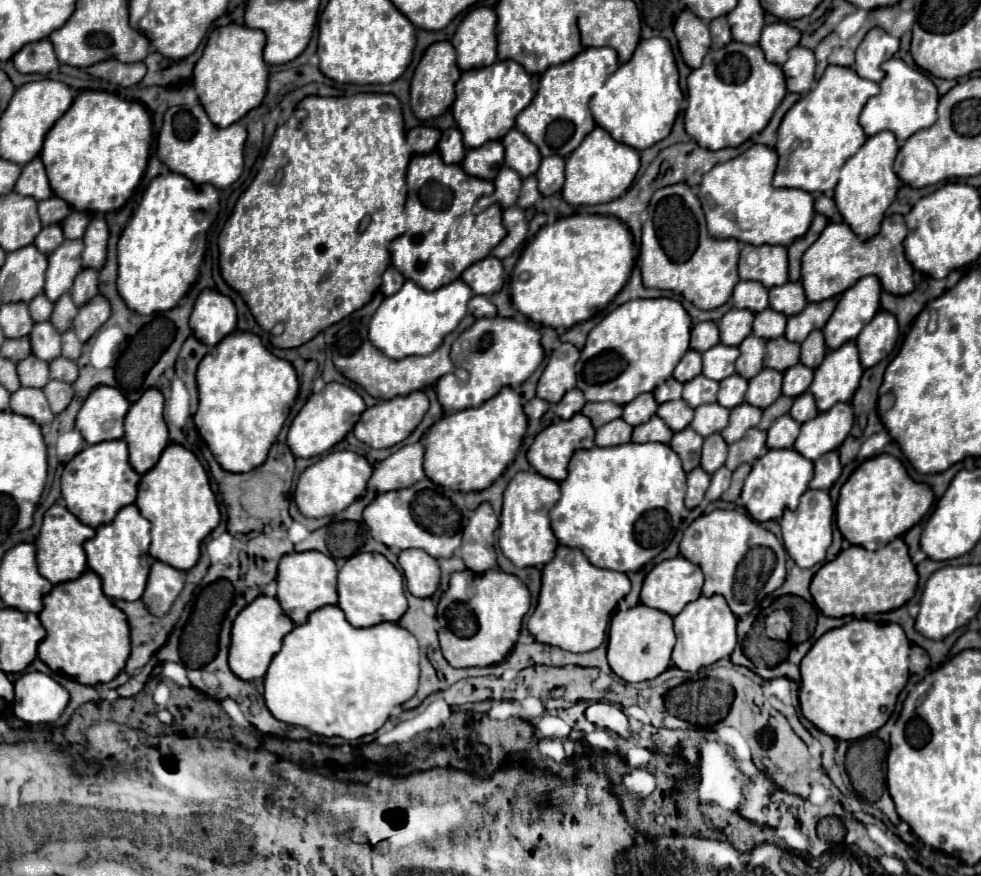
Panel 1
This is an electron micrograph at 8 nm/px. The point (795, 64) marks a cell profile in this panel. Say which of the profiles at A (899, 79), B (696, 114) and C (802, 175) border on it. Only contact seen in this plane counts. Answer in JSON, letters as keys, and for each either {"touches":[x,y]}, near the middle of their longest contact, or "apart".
{"A":"apart","B":{"touches":[785,78]},"C":{"touches":[809,89]}}

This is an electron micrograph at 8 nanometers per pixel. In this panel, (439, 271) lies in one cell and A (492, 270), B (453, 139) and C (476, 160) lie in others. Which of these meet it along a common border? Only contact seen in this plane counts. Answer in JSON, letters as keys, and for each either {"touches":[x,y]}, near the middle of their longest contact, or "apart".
{"A":{"touches":[473,263]},"B":{"touches":[444,160]},"C":{"touches":[475,176]}}

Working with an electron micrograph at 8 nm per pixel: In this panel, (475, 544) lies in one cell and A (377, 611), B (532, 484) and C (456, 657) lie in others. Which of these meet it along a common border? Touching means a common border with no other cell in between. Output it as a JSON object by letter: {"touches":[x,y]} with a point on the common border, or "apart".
{"A":"apart","B":{"touches":[497,530]},"C":{"touches":[479,572]}}

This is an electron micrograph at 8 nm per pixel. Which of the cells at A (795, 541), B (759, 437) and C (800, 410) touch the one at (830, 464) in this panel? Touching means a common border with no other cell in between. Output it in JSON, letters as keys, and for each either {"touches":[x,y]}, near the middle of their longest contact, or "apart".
{"A":{"touches":[818,488]},"B":"apart","C":"apart"}

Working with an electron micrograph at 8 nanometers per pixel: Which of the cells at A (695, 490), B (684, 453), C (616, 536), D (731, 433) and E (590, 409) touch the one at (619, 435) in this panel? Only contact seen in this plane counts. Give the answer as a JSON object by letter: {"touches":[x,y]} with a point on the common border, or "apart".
{"A":"apart","B":"apart","C":{"touches":[612,445]},"D":"apart","E":{"touches":[607,422]}}

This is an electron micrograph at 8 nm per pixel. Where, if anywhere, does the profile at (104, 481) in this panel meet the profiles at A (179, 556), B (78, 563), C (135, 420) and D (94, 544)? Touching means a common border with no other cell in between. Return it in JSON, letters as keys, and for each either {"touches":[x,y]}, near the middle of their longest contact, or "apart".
{"A":{"touches":[136,489]},"B":{"touches":[76,516]},"C":{"touches":[129,459]},"D":{"touches":[115,515]}}

